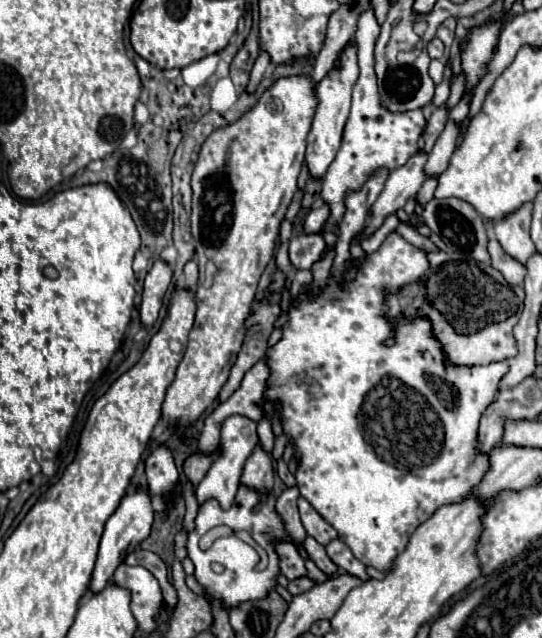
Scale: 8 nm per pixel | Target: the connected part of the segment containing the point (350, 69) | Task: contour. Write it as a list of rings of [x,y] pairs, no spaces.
[[[349,40],[347,46],[343,48],[339,56],[339,64],[333,66],[327,76],[317,84],[317,106],[315,106],[315,116],[313,116],[313,126],[307,136],[307,154],[305,162],[309,166],[311,176],[323,176],[335,158],[341,138],[343,138],[343,126],[349,116],[349,106],[351,106],[351,88],[355,86],[359,78],[359,66],[357,66],[357,44],[355,40]]]

